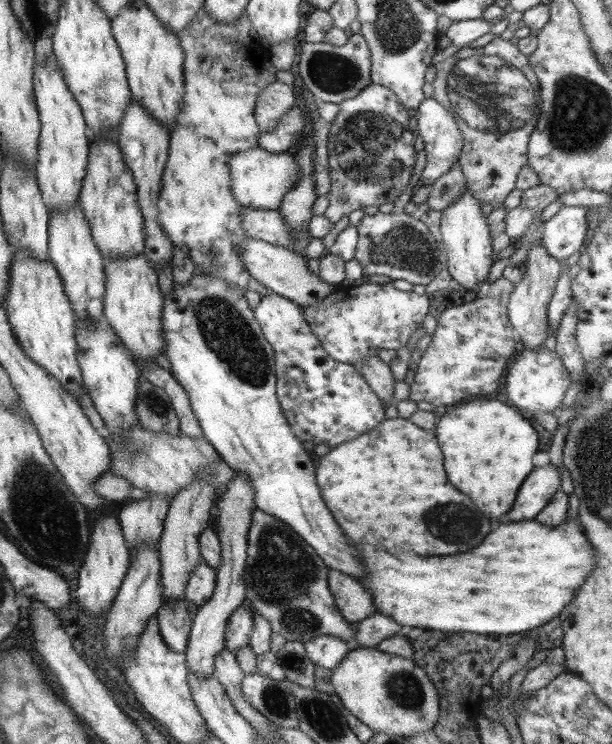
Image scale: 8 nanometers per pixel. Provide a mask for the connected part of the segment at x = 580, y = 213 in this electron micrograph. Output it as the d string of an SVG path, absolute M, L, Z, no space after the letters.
M562 205L552 218L542 224L543 247L546 248L550 257L561 263L567 262L576 252L583 250L582 244L588 234L586 212L588 212L586 207Z

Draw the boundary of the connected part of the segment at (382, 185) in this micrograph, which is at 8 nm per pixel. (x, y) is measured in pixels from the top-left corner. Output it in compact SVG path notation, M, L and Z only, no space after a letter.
M372 83L354 98L341 102L338 108L340 111L330 128L327 146L331 188L327 194L329 206L324 215L332 224L366 206L379 206L389 201L394 204L410 185L417 155L412 146L413 120L396 94L385 86Z

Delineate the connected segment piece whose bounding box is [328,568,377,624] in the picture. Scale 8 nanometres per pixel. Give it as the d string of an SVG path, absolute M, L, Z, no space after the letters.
M330 568L328 580L328 588L346 622L360 623L377 612L372 602L372 596L355 578Z

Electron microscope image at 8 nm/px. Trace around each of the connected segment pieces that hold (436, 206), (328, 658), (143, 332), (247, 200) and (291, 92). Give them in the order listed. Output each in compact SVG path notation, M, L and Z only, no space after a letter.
M456 163L448 173L444 174L444 177L438 178L438 181L432 185L427 203L430 209L442 213L445 208L456 201L456 197L464 195L466 188L466 178L459 163Z
M320 635L305 643L307 658L316 666L334 670L348 655L352 646L336 636Z
M144 254L129 258L108 260L105 265L106 294L103 316L113 332L132 351L133 359L157 364L156 356L165 354L163 338L162 311L164 294L158 287L158 273L151 269Z
M262 148L238 153L229 159L230 182L236 200L241 206L276 210L282 206L285 194L298 183L300 170L290 153L272 154Z
M280 81L273 82L261 90L254 108L254 118L260 133L268 133L280 125L280 121L296 107L296 89Z

